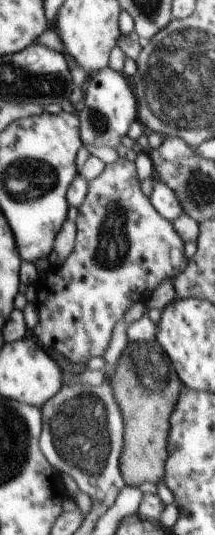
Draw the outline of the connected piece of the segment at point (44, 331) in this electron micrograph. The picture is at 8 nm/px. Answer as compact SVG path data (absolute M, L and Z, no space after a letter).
M119 158L114 164L107 164L104 172L88 182L85 201L78 207L76 240L73 251L57 269L45 275L36 291L36 306L40 322L33 333L45 349L53 349L73 361L79 369L94 357L103 357L112 340L117 321L137 301L145 301L163 281L175 278L187 267L188 258L184 241L174 225L165 219L151 205L141 190L137 178L136 164L126 158Z

